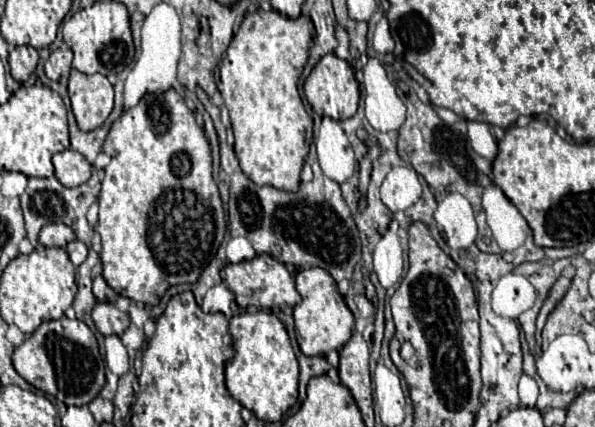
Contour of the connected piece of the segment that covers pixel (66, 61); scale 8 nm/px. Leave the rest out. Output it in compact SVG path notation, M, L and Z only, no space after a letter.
M56 49L50 53L48 61L44 63L44 73L52 81L60 81L72 69L72 51L70 49Z

